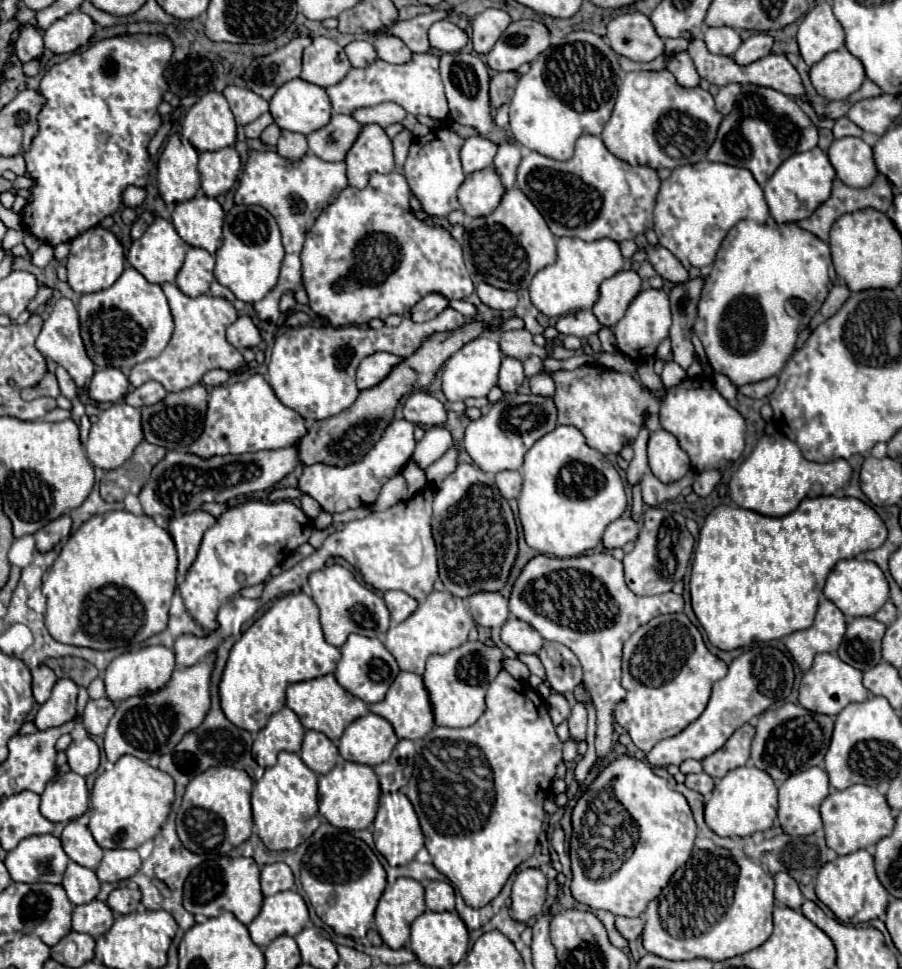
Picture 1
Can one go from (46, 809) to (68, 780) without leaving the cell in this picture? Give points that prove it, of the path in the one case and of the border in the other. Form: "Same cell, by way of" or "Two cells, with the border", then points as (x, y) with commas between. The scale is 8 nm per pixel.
Same cell, by way of (54, 809)

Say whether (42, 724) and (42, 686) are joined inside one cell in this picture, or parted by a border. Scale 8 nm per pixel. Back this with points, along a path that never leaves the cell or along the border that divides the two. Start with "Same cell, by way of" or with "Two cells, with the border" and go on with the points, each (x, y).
Two cells, with the border (37, 706), (43, 705), (45, 702), (47, 702), (47, 700), (49, 700), (53, 688), (55, 687), (55, 684), (58, 682), (58, 679)

